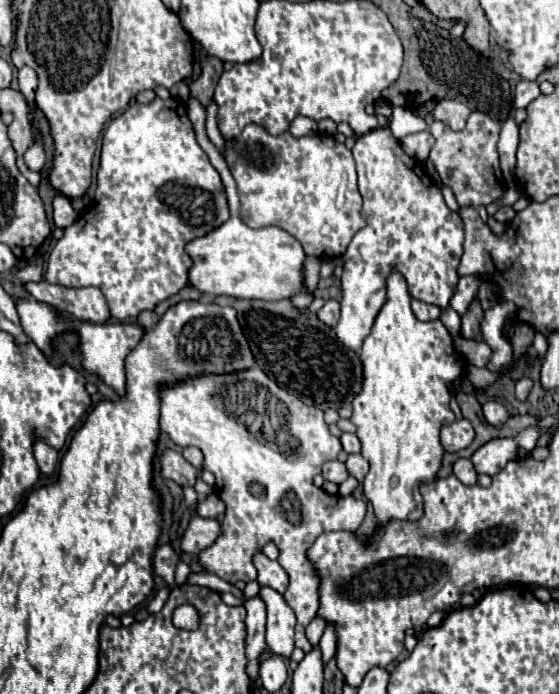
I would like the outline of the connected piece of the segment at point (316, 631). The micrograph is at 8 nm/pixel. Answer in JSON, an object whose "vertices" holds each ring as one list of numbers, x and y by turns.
{"vertices":[[314,617,310,621,310,625,306,627,306,637,308,637,308,641,312,645,318,645,318,641,320,641,320,637,324,633,324,627,326,627,326,621,322,617]]}

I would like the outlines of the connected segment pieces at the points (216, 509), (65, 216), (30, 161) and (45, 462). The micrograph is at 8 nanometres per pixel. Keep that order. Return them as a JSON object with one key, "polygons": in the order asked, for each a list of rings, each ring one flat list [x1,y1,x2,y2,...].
{"polygons":[[[212,493,210,497,200,499,198,515,202,515,202,517,218,517,222,513,224,513,224,503,220,501,220,497,216,493]],[[54,197,52,205,54,205,54,225,56,227,64,229,64,227,68,227,68,225,72,225,76,221,78,213,74,211,68,197]],[[36,141,26,153,24,153,24,161,28,167,38,167,38,165,44,165,46,163,46,153,44,153,44,147,40,141]],[[36,439,34,441,34,457,36,457,40,471,44,475,52,475,56,463,58,463,58,451,54,447,50,447,44,439]]]}

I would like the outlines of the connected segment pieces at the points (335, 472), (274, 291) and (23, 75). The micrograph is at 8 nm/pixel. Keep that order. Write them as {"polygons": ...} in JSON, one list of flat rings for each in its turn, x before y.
{"polygons":[[[328,461,328,463,324,463,322,475,324,475,326,481,334,481,334,483,338,483,338,485,340,485,344,479,348,479,348,471,346,471,344,463,340,463,340,461]],[[230,211,230,219,226,223,222,223,220,227,212,229,210,233,206,233,202,237,192,239,190,243,186,243,184,249,192,259,192,265,188,269,188,281,200,293,206,293,206,295,214,295,214,297,232,295,232,297,238,297,238,299,276,301,276,299,292,297,302,287,302,263,304,263,302,245,292,235,282,231,280,227,262,227,262,229,248,227,240,219,240,213]],[[24,66,18,71,18,83,19,90,22,91,22,95,26,97,26,101,28,101,28,107,30,107,30,111,36,111,36,101,34,101,34,97,36,97,36,87,38,87,38,77,36,77,36,73,34,70,28,66]]]}

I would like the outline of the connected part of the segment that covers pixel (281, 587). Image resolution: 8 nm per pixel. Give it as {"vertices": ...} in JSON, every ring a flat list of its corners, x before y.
{"vertices":[[260,553,254,557,254,565,258,569,258,583,262,587,270,587,270,589,278,591,280,595,286,593,288,573,282,569,282,565,278,561,270,561,266,555]]}

